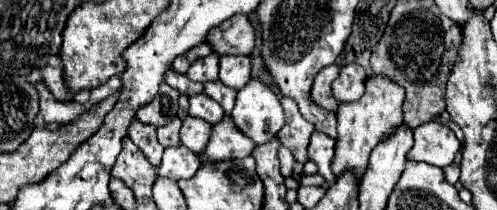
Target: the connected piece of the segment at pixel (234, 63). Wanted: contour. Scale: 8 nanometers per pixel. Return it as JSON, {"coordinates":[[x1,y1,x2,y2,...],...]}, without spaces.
{"coordinates":[[220,56,220,80,228,88,240,90,250,80,248,56]]}

